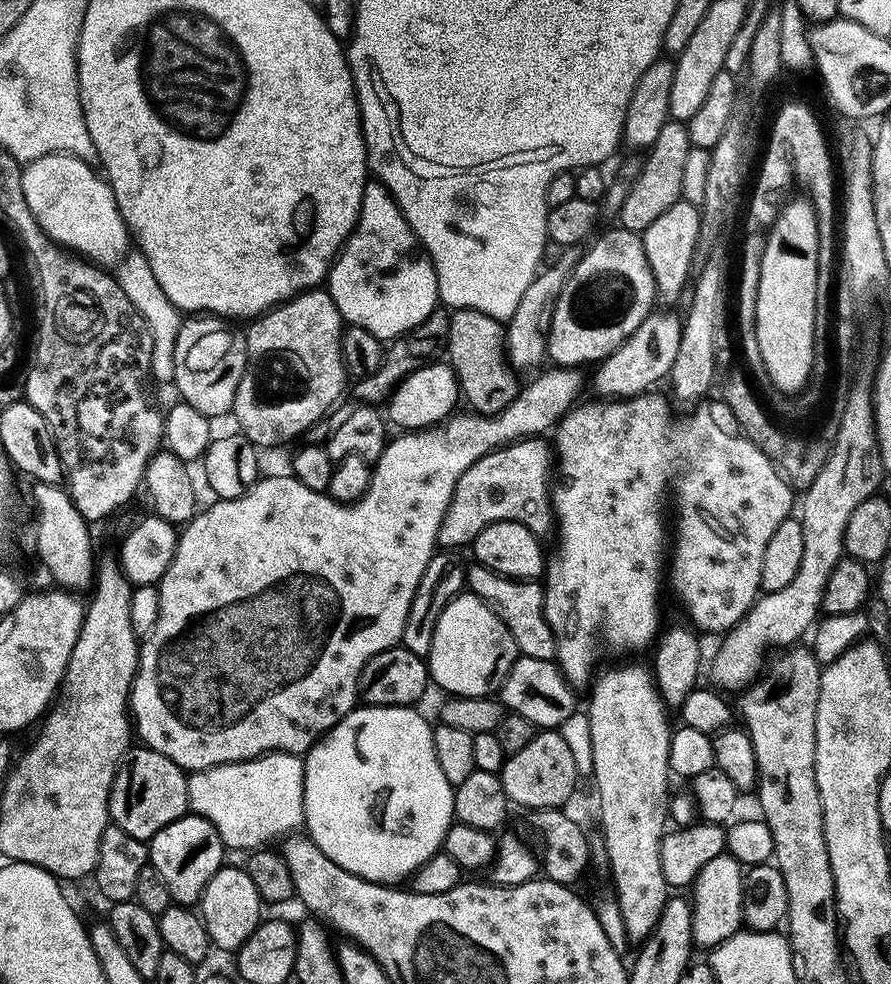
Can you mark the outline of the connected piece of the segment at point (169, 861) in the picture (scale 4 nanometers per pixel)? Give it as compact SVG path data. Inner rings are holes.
M187 814L174 821L150 841L150 867L160 875L173 901L185 906L199 905L210 878L225 867L224 855L226 849L216 827L195 814Z

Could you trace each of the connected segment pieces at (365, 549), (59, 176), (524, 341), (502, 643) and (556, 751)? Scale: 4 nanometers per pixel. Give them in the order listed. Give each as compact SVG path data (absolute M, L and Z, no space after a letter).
M559 366L549 369L549 372L541 371L541 376L529 388L527 385L519 398L502 414L456 414L437 427L400 434L396 441L393 439L387 445L380 460L374 464L370 490L357 504L339 504L325 493L302 486L302 482L297 480L295 475L287 474L288 476L272 476L269 480L260 478L248 493L237 500L221 500L214 503L213 508L208 508L205 512L203 509L183 529L179 537L174 562L158 585L160 617L156 620L156 629L149 640L143 641L140 649L140 669L136 675L136 685L132 687L130 701L130 715L139 743L150 751L165 755L186 773L195 774L205 772L207 768L220 768L224 764L241 764L247 760L257 760L260 756L283 754L303 757L311 752L321 738L327 736L333 728L337 728L351 712L356 711L362 696L362 670L378 654L397 647L404 639L406 622L410 618L410 606L414 606L418 586L422 586L422 578L430 562L438 554L439 531L447 511L450 510L452 499L455 498L456 487L462 474L466 474L466 470L470 470L474 462L486 458L497 448L551 433L572 411L573 402L581 399L579 396L584 392L584 384L576 380L582 375L581 369Z
M44 154L41 160L24 168L24 189L26 190L26 207L34 214L38 226L61 248L83 258L97 266L112 266L128 252L130 233L124 225L122 214L116 205L116 195L112 186L99 171L92 169L87 160L79 160L77 156L63 154Z
M569 248L561 251L559 255L560 261L549 272L548 269L541 271L540 275L534 278L534 282L530 282L530 290L526 290L514 318L507 325L508 363L517 370L536 367L539 369L541 367L539 364L548 356L548 331L552 329L556 307L562 298L562 290L568 285L568 279L579 266L582 252L580 248Z
M461 594L442 614L434 634L434 648L427 656L430 680L449 697L482 699L495 697L504 687L510 670L521 657L510 630L491 608L471 594Z
M540 730L529 744L524 744L516 753L504 761L504 768L498 774L505 794L513 805L528 808L529 813L542 810L564 810L569 806L580 780L580 764L570 741L560 730Z

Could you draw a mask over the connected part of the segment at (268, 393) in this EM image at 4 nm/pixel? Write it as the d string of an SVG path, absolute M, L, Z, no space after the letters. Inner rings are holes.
M313 290L303 292L301 296L295 296L294 299L287 300L279 308L274 308L271 312L264 313L263 316L251 321L249 328L252 329L247 329L246 332L248 338L248 365L246 366L246 374L242 378L242 386L238 386L238 398L235 399L233 415L240 426L238 428L241 434L247 437L256 447L265 450L265 448L286 444L302 434L307 435L316 424L321 423L326 418L324 416L335 406L336 402L343 398L344 387L347 386L348 388L350 384L348 365L344 363L344 333L346 325L332 295L326 290Z

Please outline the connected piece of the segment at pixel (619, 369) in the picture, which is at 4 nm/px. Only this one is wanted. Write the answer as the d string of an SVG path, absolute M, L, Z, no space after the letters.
M657 311L648 317L642 326L624 345L595 369L596 392L600 398L631 398L649 393L655 384L671 377L682 345L684 325L681 317L667 316Z

